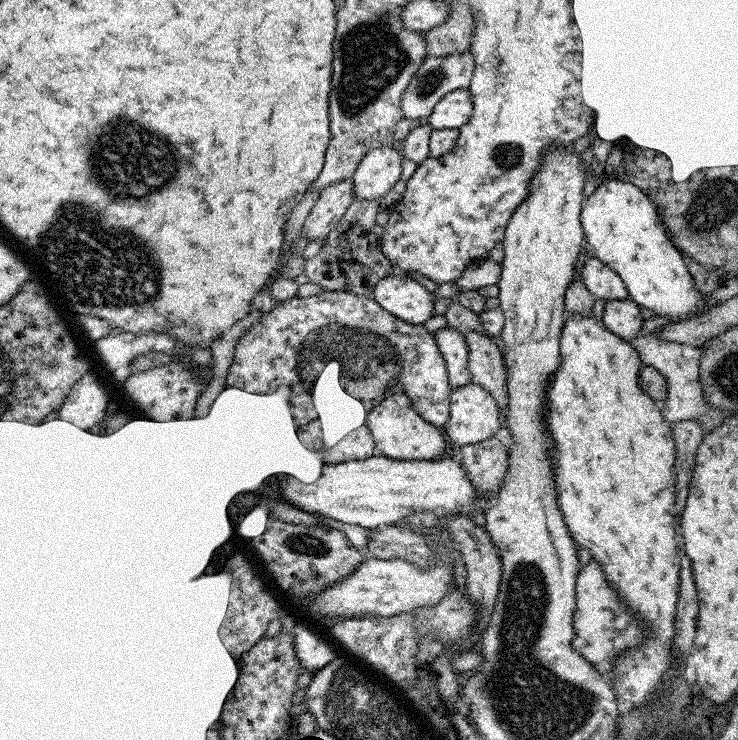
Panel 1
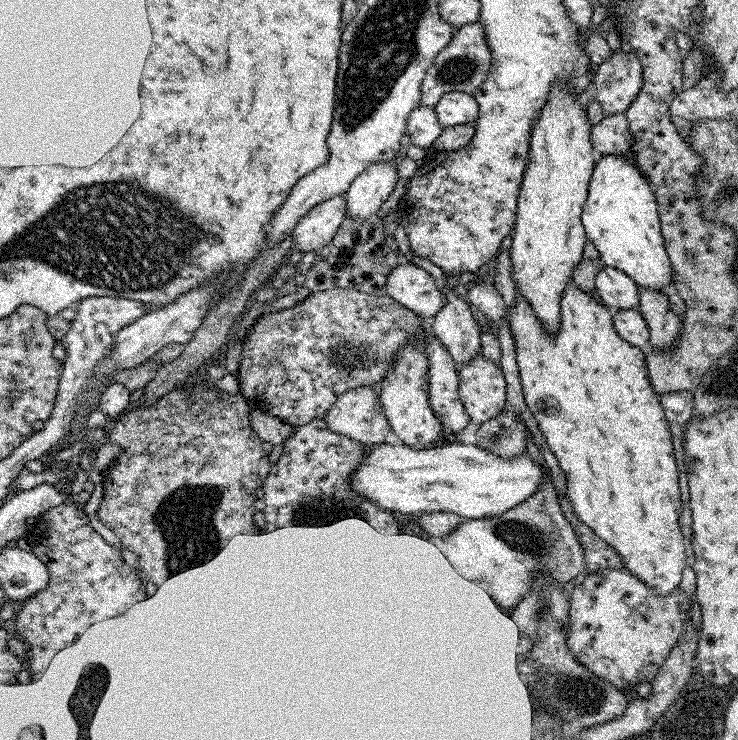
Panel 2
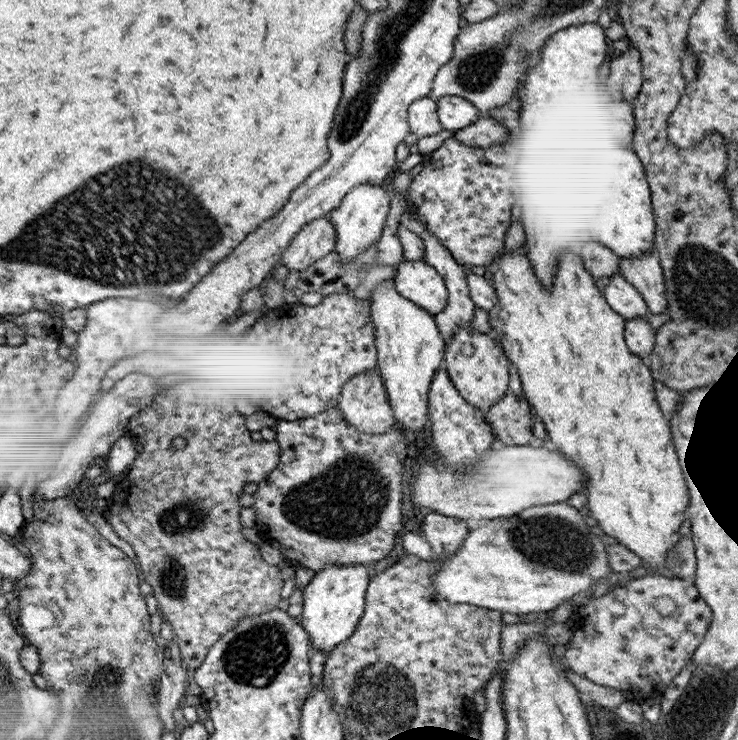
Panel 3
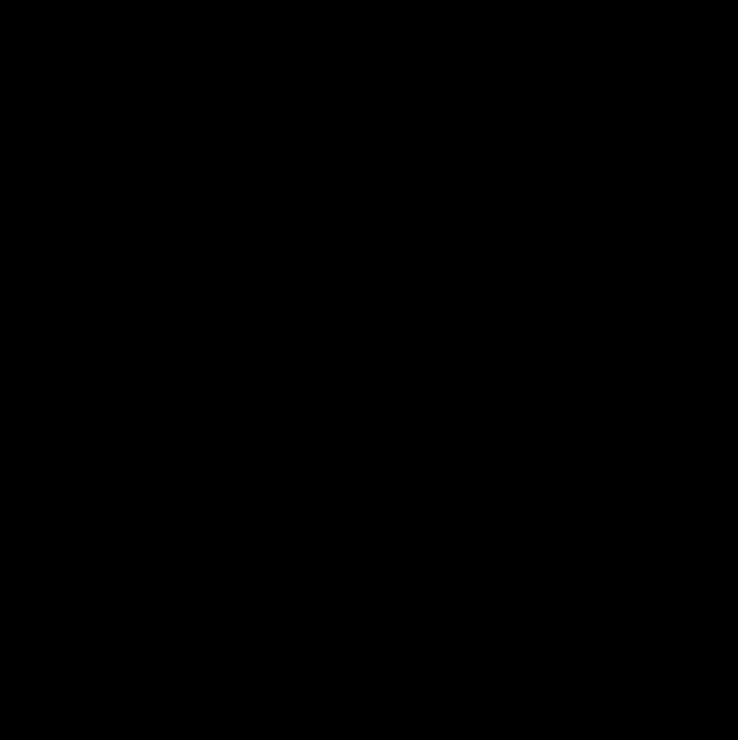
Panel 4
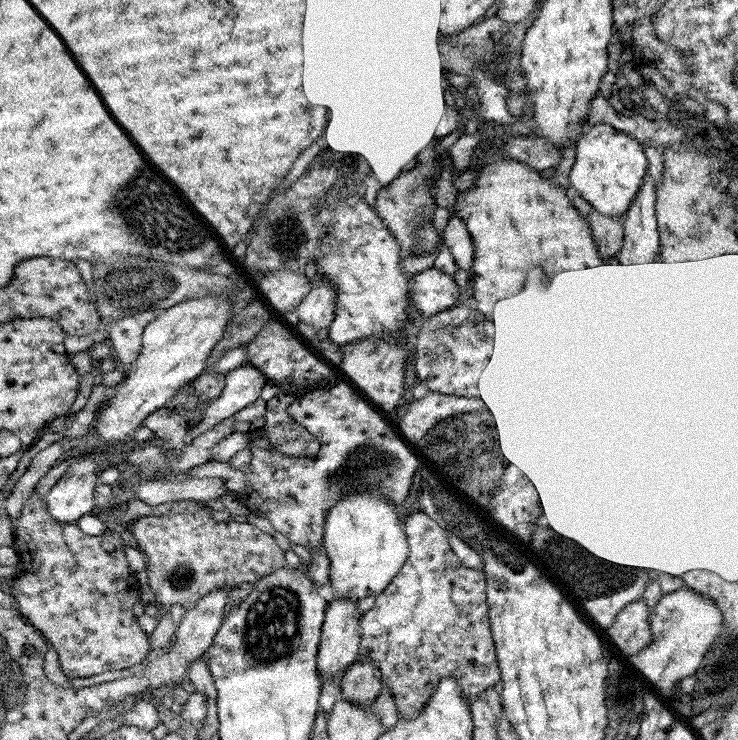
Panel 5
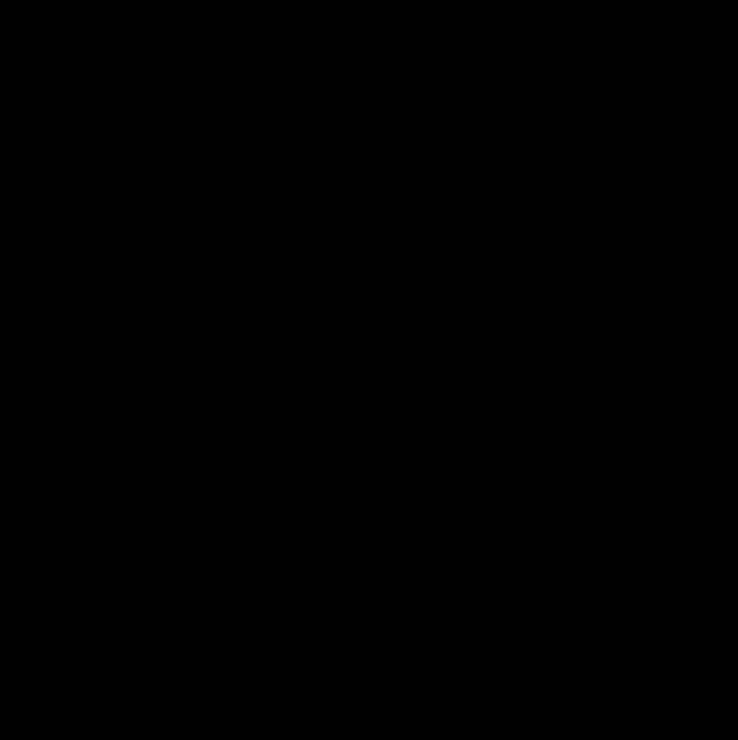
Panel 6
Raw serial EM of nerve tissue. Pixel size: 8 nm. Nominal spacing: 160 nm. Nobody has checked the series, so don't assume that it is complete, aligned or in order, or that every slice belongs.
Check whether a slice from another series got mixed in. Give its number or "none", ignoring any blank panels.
none

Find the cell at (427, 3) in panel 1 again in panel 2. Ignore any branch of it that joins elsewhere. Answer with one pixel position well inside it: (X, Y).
(463, 9)

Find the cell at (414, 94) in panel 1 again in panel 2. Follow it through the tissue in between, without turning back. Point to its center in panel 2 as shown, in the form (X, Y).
(464, 67)

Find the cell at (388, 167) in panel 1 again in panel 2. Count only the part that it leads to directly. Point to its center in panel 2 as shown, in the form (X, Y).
(370, 191)

